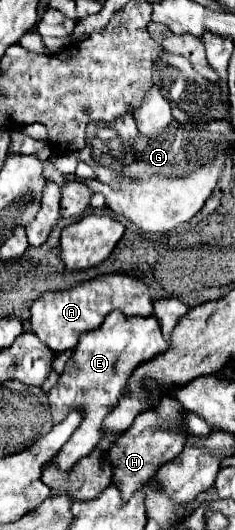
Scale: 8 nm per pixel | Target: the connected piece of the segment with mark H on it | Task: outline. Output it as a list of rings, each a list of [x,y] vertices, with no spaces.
[[[164,397],[154,409],[148,409],[146,413],[138,415],[134,419],[132,429],[128,429],[124,435],[120,435],[120,439],[116,439],[108,453],[108,459],[114,465],[112,483],[120,487],[124,499],[130,499],[132,493],[138,491],[156,473],[160,465],[172,461],[184,449],[182,443],[188,435],[184,429],[184,413],[186,409],[176,403],[176,399]]]

